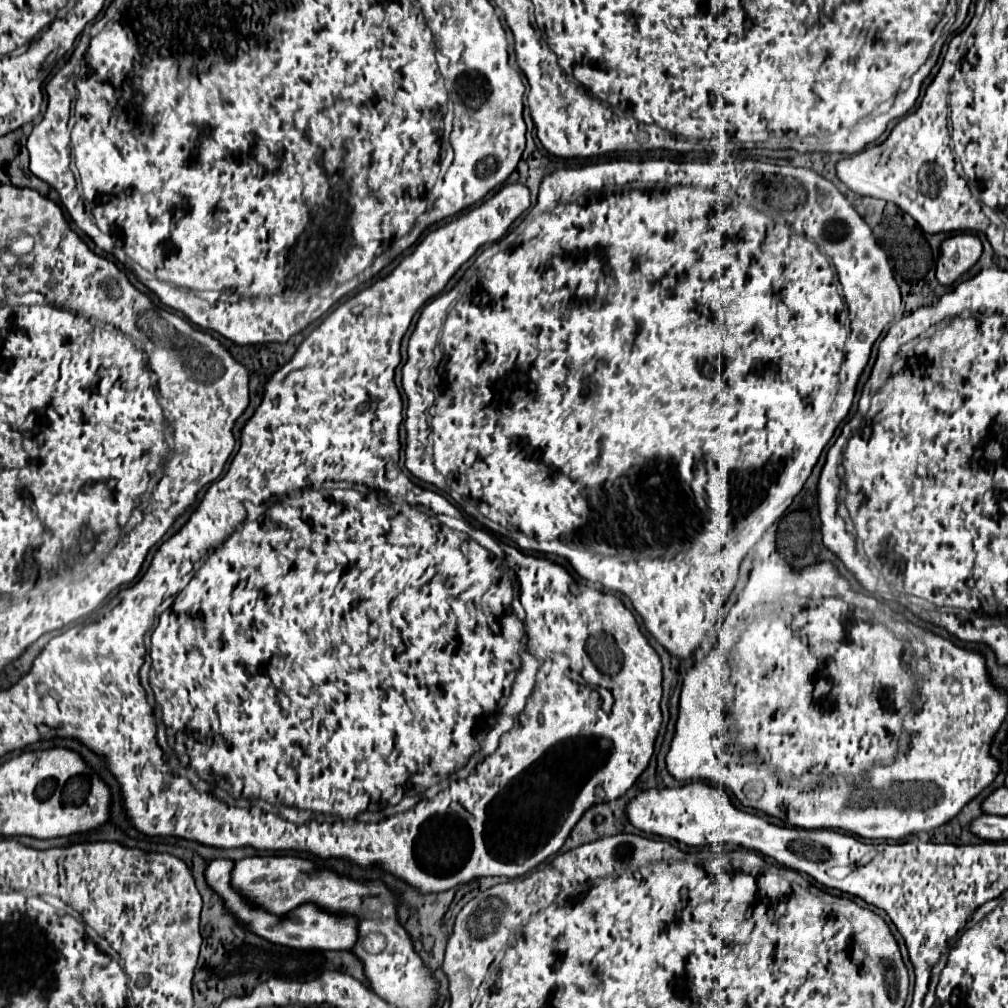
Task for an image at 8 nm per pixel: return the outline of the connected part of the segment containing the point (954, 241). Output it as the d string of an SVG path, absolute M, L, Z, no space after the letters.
M958 234L946 238L940 248L940 258L936 264L936 278L942 286L954 284L962 274L966 274L980 258L982 242L974 234Z

